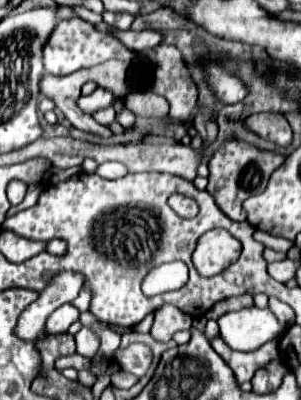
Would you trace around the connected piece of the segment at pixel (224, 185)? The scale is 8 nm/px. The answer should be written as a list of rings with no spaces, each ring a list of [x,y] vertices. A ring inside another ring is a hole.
[[[228,141],[224,143],[210,159],[210,177],[206,191],[212,193],[216,203],[222,207],[224,213],[228,213],[234,221],[246,221],[246,211],[242,203],[256,193],[264,191],[264,185],[268,183],[268,177],[284,163],[284,155],[270,153],[270,151],[258,151],[250,143],[238,143]]]

